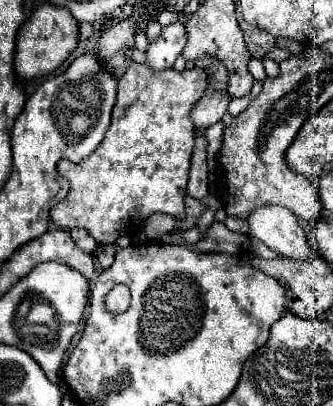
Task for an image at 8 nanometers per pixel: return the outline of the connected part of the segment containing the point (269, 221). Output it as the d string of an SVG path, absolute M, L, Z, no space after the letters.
M265 203L259 209L251 211L247 223L249 237L263 241L269 249L275 249L283 257L307 259L315 253L315 247L309 243L307 233L301 229L297 217L287 207Z

